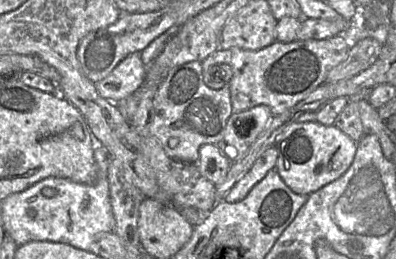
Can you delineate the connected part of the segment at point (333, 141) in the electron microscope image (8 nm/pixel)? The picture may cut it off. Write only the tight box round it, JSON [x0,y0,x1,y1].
[276,121,358,195]

